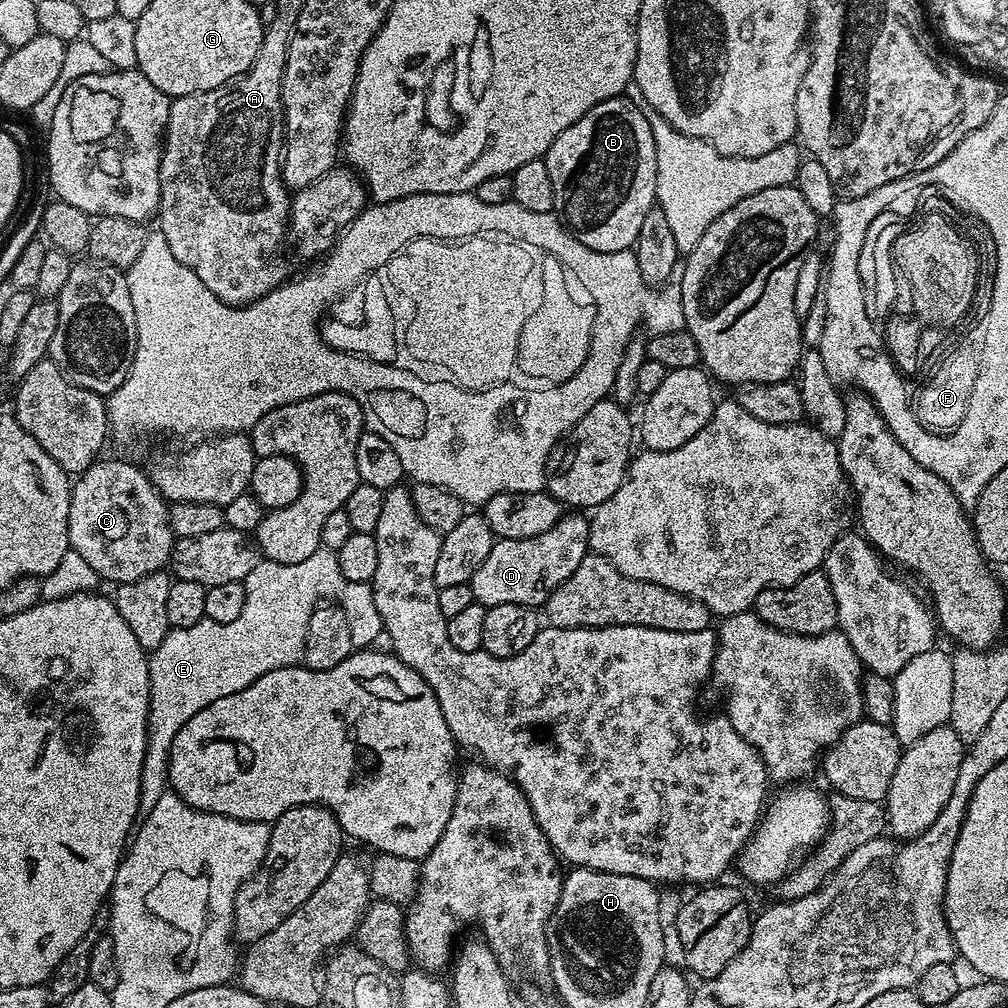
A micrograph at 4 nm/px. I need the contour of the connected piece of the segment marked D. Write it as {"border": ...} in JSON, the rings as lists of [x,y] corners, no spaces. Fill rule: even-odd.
{"border":[[[564,514],[557,524],[550,526],[550,530],[534,534],[534,538],[497,539],[490,554],[486,554],[486,562],[482,562],[482,566],[478,566],[472,575],[473,601],[486,609],[507,604],[539,609],[548,601],[552,591],[566,582],[574,570],[578,570],[582,558],[590,554],[589,523],[587,515]]]}

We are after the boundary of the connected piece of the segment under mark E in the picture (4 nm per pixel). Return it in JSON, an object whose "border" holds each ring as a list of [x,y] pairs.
{"border":[[[320,547],[314,554],[310,554],[310,558],[302,558],[302,562],[294,562],[293,564],[283,564],[282,562],[274,562],[273,560],[261,559],[259,564],[254,566],[248,577],[244,580],[244,589],[246,590],[246,606],[242,606],[242,614],[238,614],[238,618],[234,618],[234,622],[214,622],[207,618],[194,622],[194,626],[186,626],[185,628],[172,628],[166,638],[162,638],[162,642],[156,648],[151,649],[148,657],[148,673],[150,674],[150,706],[148,707],[148,745],[146,746],[146,758],[142,762],[142,778],[140,779],[140,806],[141,809],[147,810],[153,808],[158,802],[158,798],[162,798],[164,792],[169,791],[168,782],[168,755],[170,754],[170,746],[174,742],[174,738],[178,734],[178,730],[182,730],[182,726],[186,726],[186,722],[190,722],[190,718],[194,718],[194,714],[198,714],[198,710],[202,710],[206,706],[210,706],[210,702],[218,702],[218,698],[226,698],[226,694],[238,694],[238,690],[246,690],[246,686],[250,686],[250,682],[258,682],[258,678],[262,678],[262,674],[270,674],[270,670],[282,670],[283,668],[295,668],[303,661],[304,658],[304,639],[306,638],[306,626],[310,626],[310,614],[316,608],[317,604],[325,600],[339,604],[340,609],[348,615],[348,621],[352,627],[352,642],[357,649],[368,650],[373,647],[372,644],[384,632],[384,623],[382,622],[382,614],[378,614],[378,606],[374,606],[374,594],[372,593],[371,583],[363,584],[362,582],[350,582],[342,574],[342,570],[338,566],[338,558],[336,553],[330,551],[329,548]]]}

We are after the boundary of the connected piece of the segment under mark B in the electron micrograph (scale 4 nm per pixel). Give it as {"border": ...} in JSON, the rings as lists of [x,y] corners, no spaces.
{"border":[[[623,95],[598,102],[574,126],[562,130],[542,157],[554,185],[554,212],[582,246],[599,252],[627,252],[642,230],[642,221],[656,204],[656,151],[650,122]]]}

